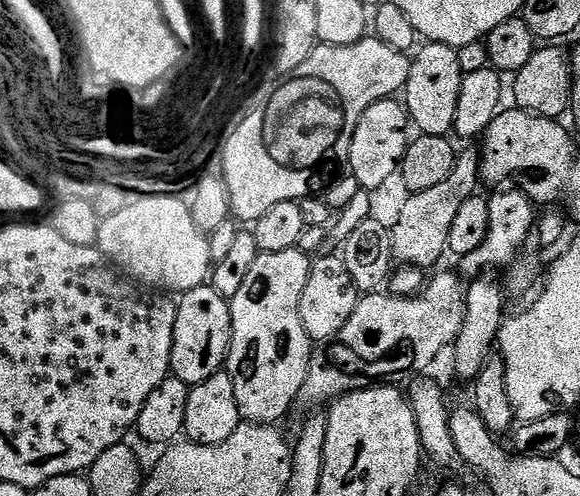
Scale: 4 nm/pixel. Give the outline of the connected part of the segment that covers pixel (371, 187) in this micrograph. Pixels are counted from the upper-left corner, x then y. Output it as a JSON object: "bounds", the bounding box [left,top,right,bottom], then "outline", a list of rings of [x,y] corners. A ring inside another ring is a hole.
{"bounds":[346,98,410,192],"outline":[[[399,98],[374,101],[358,121],[354,137],[350,141],[350,153],[346,164],[350,175],[357,179],[361,192],[380,191],[391,179],[397,178],[400,163],[410,142],[408,109]]]}

